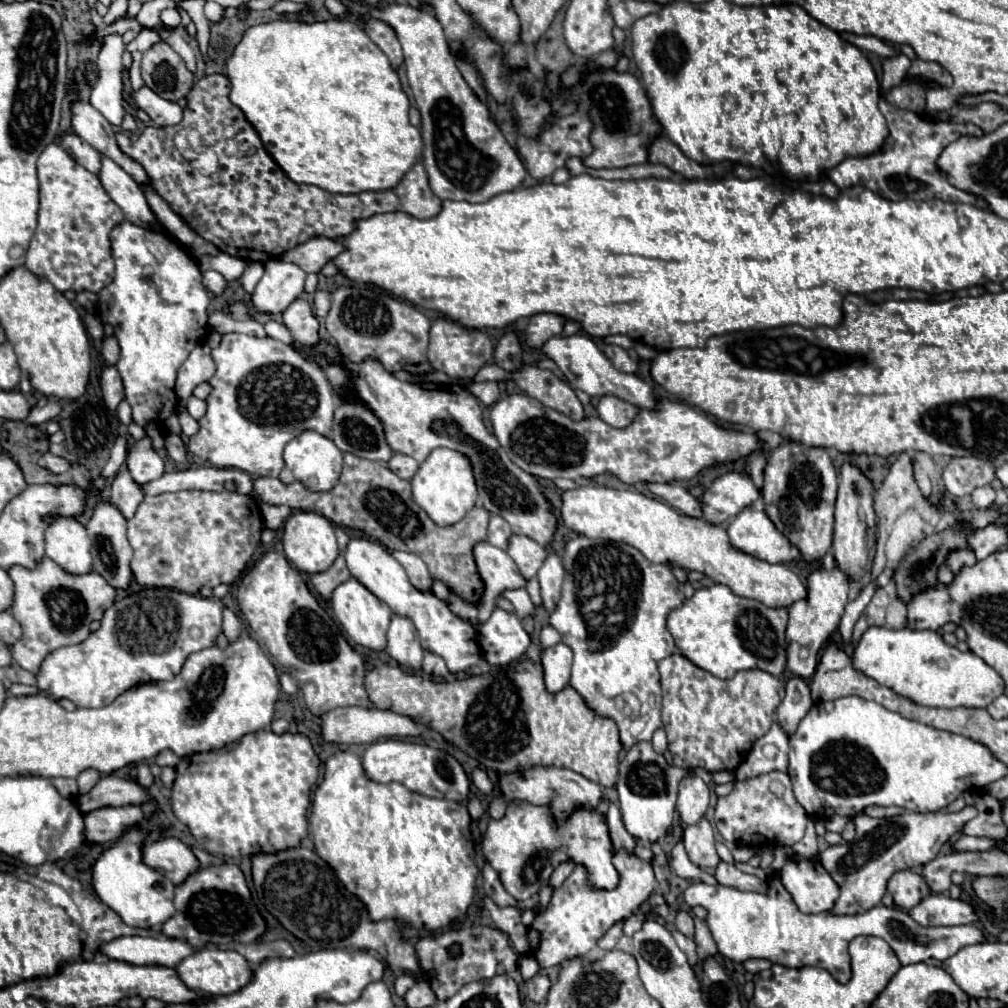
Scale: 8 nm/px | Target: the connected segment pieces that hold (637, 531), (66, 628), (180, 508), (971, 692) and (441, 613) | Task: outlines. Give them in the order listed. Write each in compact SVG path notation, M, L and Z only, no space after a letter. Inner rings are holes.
M581 486L577 490L567 490L563 494L561 514L563 514L565 526L579 532L579 534L585 534L589 538L625 542L625 544L637 548L653 564L677 564L687 572L691 572L691 570L701 572L701 574L705 574L705 578L709 578L717 584L725 584L737 596L759 600L759 602L767 604L769 608L789 608L793 602L807 598L807 588L801 584L797 574L793 570L789 570L787 566L769 564L769 562L763 562L763 560L753 558L749 554L743 554L729 544L725 528L713 526L713 524L705 522L703 518L691 518L691 516L679 514L667 502L647 498L639 492L615 490L615 488L607 488L607 486Z
M43 558L33 570L13 566L9 576L15 584L15 598L9 608L11 616L21 624L23 636L11 646L13 662L29 672L37 672L45 656L61 646L79 644L89 636L93 620L101 620L103 612L115 602L115 590L97 572L73 576L67 574L51 558Z
M185 490L173 494L145 496L135 516L127 522L127 538L133 546L131 570L137 584L153 588L173 588L187 594L197 594L203 586L231 584L245 570L249 558L261 544L263 518L259 502L253 496L237 492L201 492Z
M873 626L861 636L853 652L853 666L895 694L933 708L987 708L1005 690L1001 676L989 664L973 652L959 652L945 644L935 630L889 630Z
M361 536L351 538L347 552L345 552L345 562L347 562L351 576L355 580L359 580L371 594L375 594L379 600L383 600L393 610L393 614L405 616L415 624L423 650L443 656L449 672L453 672L453 674L465 672L481 660L481 652L479 652L479 646L475 640L477 630L473 628L473 624L455 616L447 608L447 604L443 600L439 600L433 592L417 590L409 582L403 566L389 554L389 550L385 546L381 546L375 540L361 538Z

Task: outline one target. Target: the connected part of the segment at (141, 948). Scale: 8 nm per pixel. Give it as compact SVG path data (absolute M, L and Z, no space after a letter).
M123 936L109 944L101 946L101 954L113 960L123 960L131 964L163 964L177 966L183 958L191 956L195 950L191 944L167 936L159 938L141 938L141 936Z

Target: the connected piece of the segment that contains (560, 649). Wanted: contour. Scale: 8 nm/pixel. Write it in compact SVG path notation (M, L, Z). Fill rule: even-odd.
M557 644L543 650L541 664L543 664L543 680L547 692L559 692L567 686L571 678L571 662L573 662L573 652L565 644Z

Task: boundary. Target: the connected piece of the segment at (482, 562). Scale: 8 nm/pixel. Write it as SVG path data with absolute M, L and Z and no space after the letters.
M489 542L477 544L473 552L481 580L485 582L485 596L479 602L479 622L485 622L493 612L495 598L505 590L525 588L527 580L523 580L519 568L515 568L515 562L509 558L509 554L491 546Z

